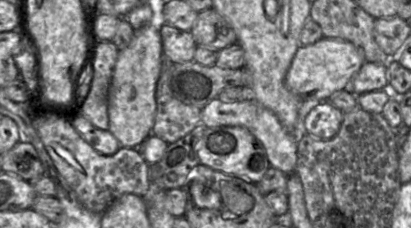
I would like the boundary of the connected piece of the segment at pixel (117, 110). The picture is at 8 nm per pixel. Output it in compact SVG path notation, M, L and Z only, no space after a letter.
M151 24L134 30L130 44L119 50L108 93L109 131L121 147L138 148L152 134L156 115L156 86L162 66L160 30Z

